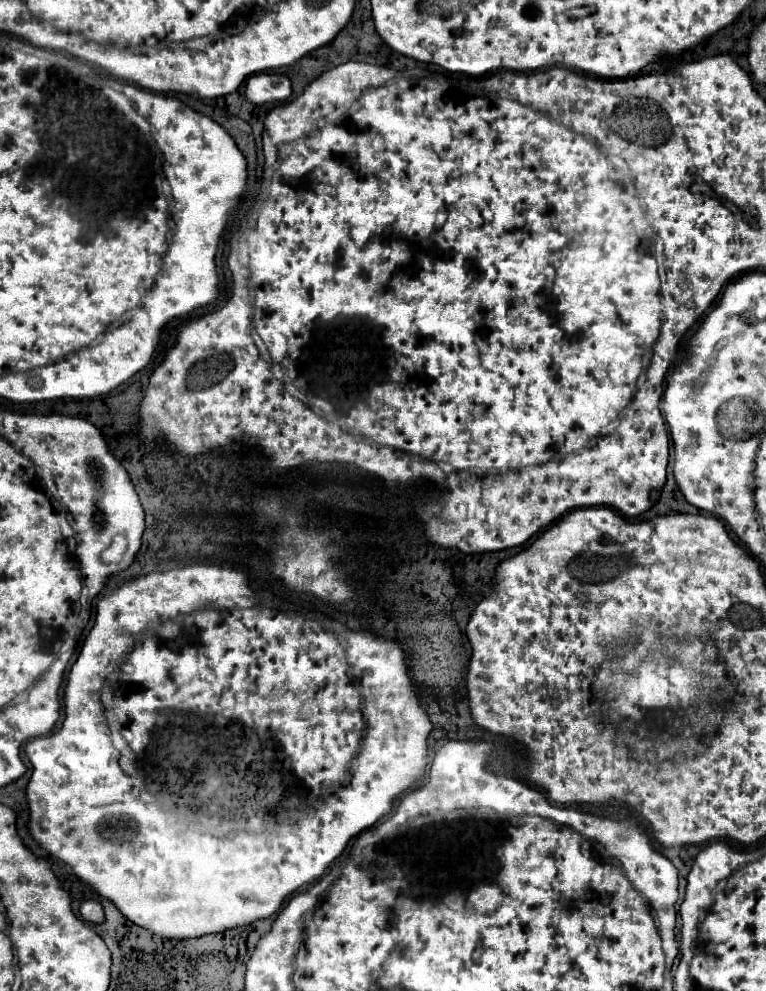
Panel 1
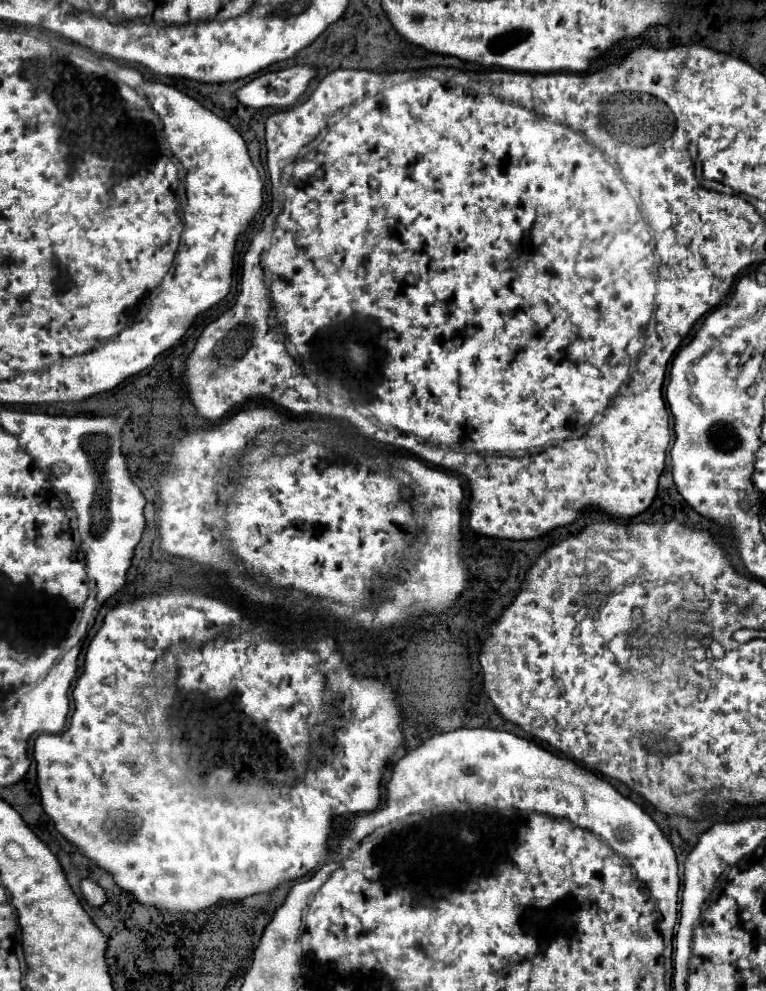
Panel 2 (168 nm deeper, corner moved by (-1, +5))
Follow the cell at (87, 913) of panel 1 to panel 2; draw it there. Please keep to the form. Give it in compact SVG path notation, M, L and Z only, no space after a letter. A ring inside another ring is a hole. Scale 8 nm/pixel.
M82 879L82 881L80 881L80 891L82 891L84 899L86 899L90 905L94 905L94 907L100 907L100 905L106 901L104 889L102 889L98 883L94 883L92 879Z

